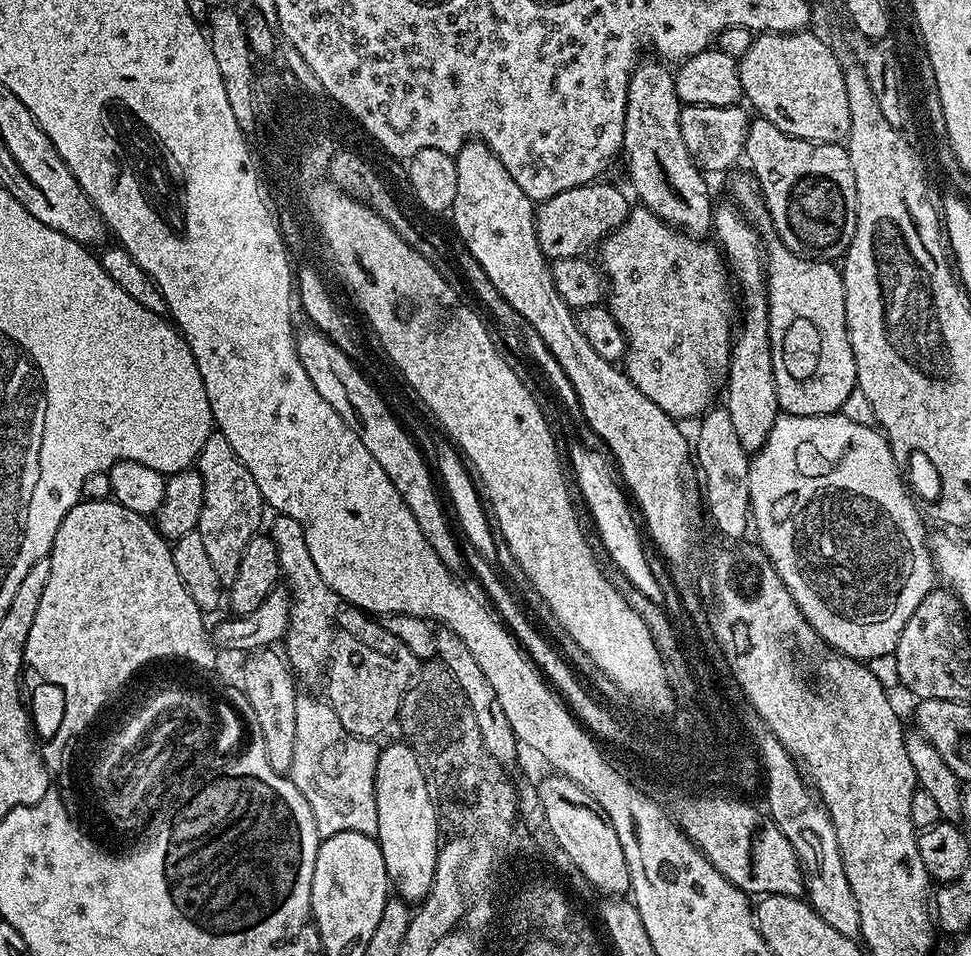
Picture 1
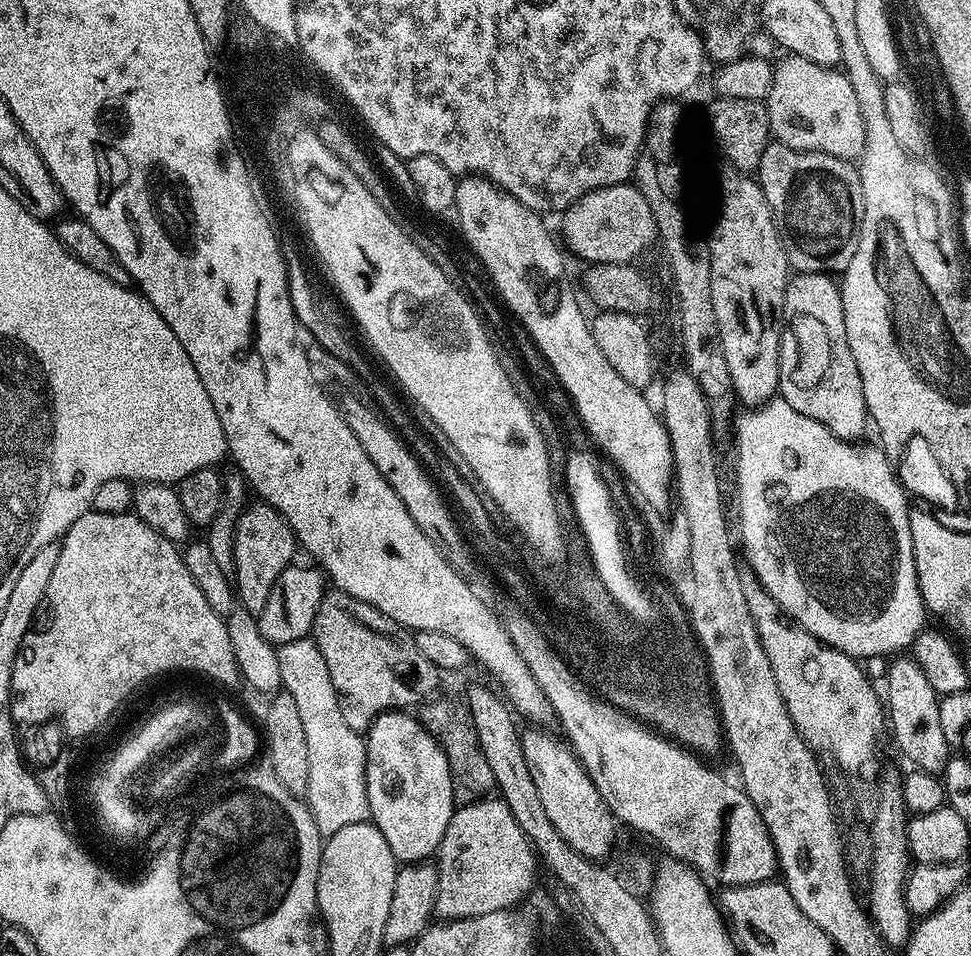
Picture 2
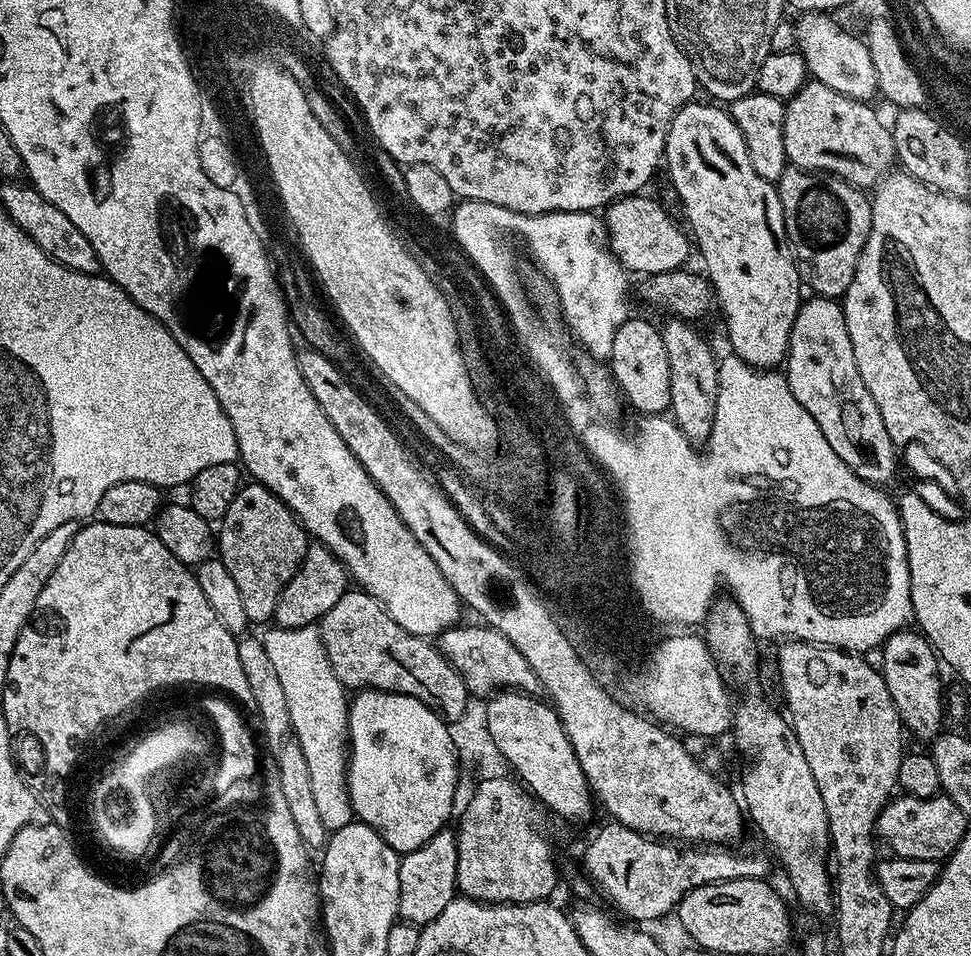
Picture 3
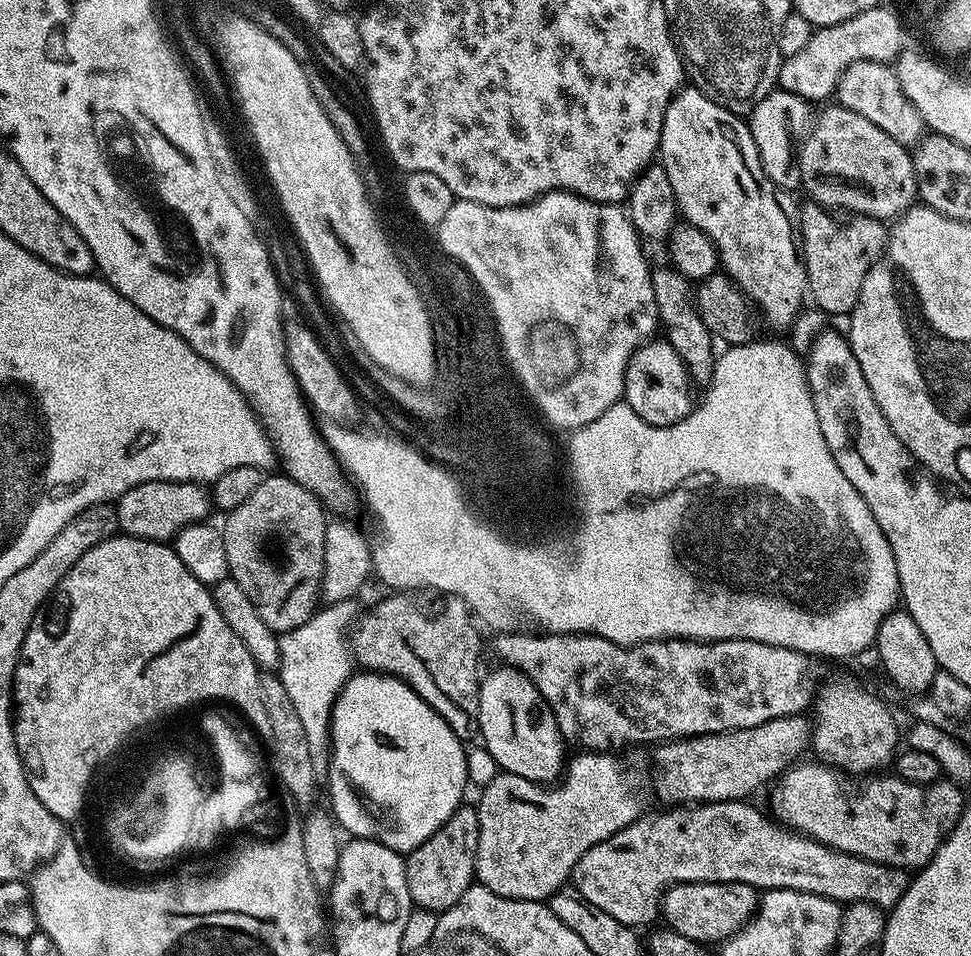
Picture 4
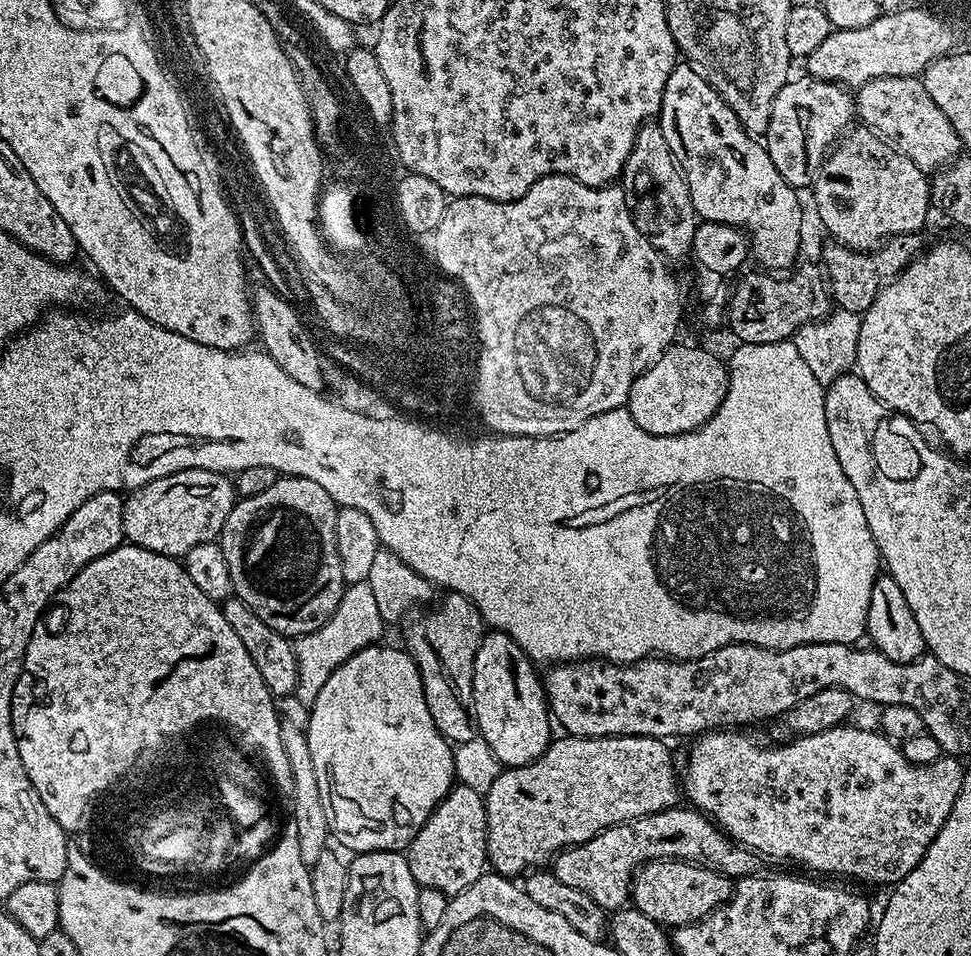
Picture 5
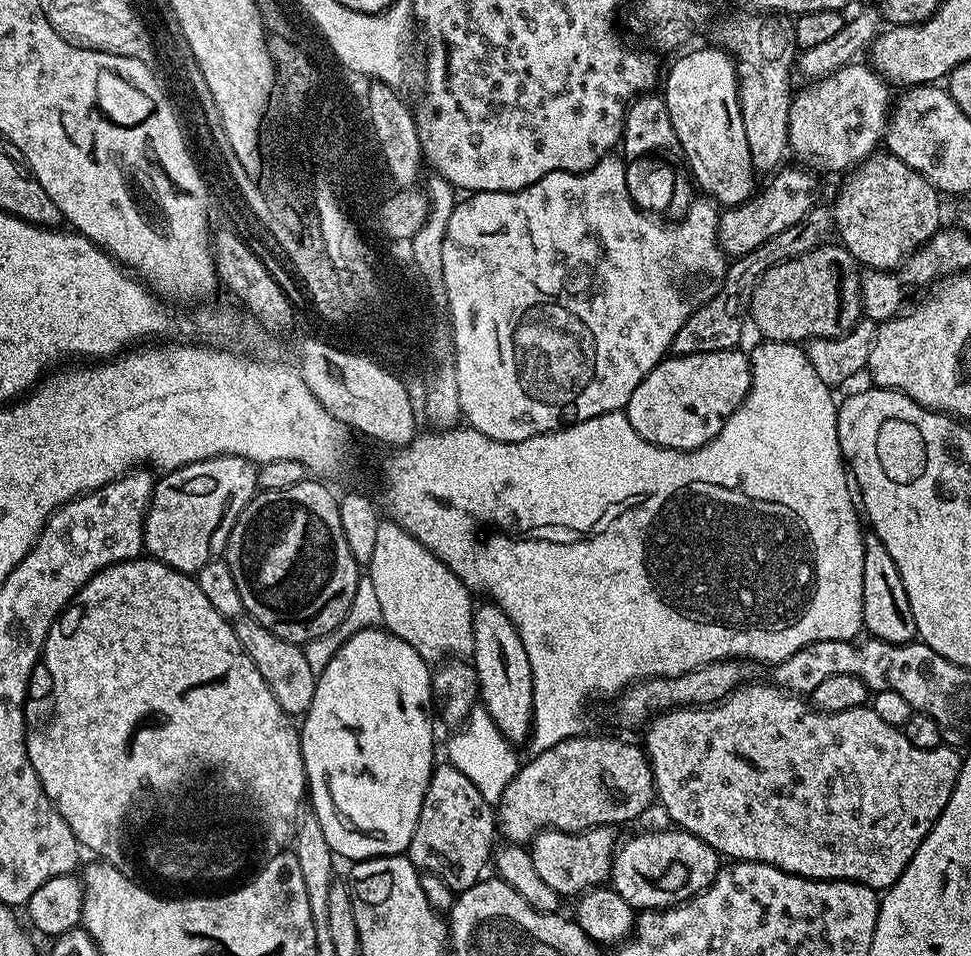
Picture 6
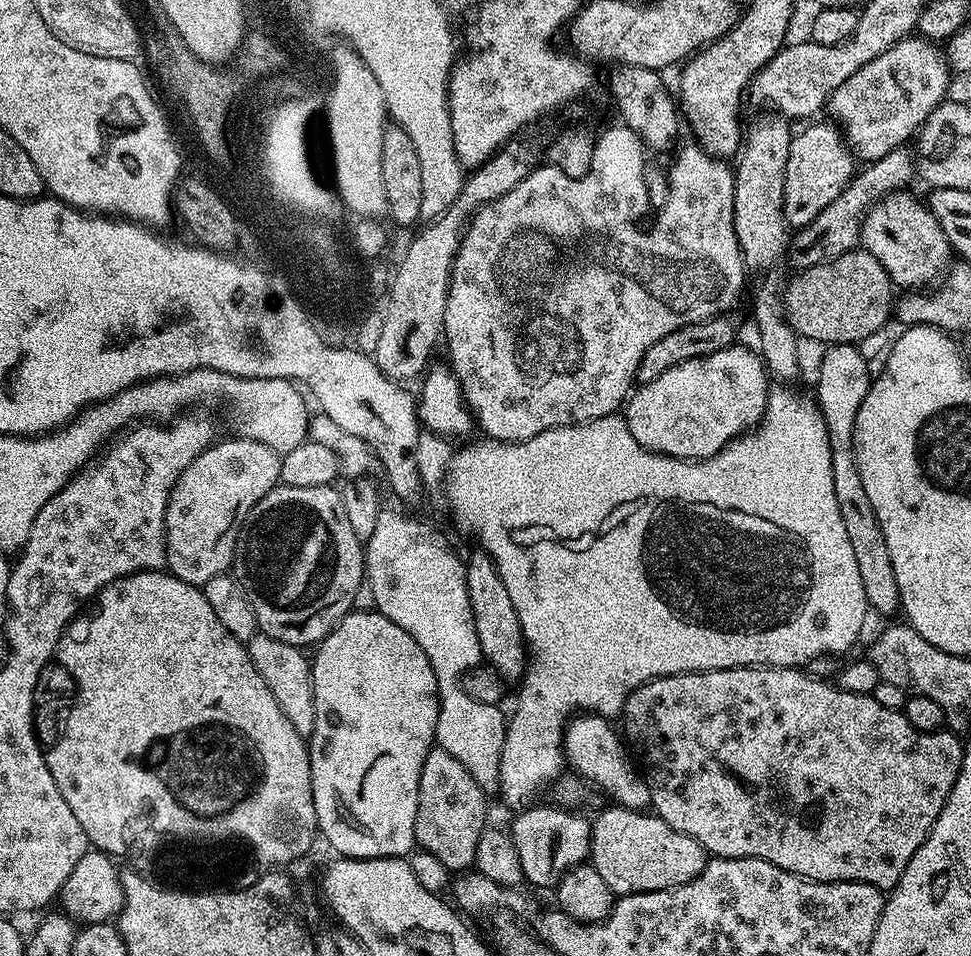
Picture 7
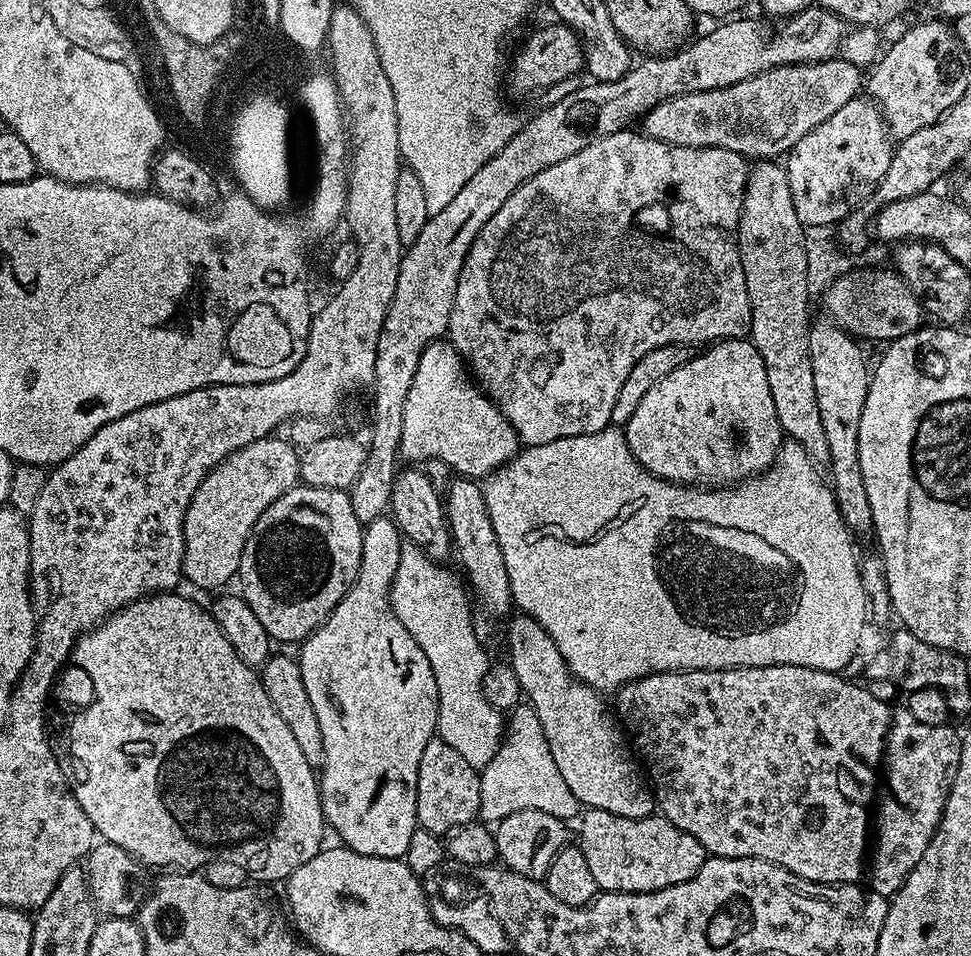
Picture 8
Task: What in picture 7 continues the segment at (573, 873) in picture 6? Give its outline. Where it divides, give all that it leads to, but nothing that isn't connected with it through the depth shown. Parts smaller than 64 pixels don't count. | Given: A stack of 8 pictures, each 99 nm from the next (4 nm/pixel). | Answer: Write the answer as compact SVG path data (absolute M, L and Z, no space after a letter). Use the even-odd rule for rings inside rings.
M525 807L512 820L510 835L514 850L518 850L518 862L522 862L524 879L530 885L555 889L556 884L568 873L568 869L585 863L592 850L592 820L575 816L575 811L556 808Z

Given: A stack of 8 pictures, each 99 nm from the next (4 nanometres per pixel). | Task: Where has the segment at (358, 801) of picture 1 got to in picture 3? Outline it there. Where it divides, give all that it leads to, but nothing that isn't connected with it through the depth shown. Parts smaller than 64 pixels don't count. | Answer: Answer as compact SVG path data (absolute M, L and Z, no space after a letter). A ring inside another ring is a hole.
M272 626L268 630L262 636L264 649L270 662L274 662L274 670L282 681L286 706L290 706L290 722L295 743L299 744L302 754L306 754L306 766L310 766L310 782L314 789L318 815L322 817L322 826L329 830L341 828L354 820L348 793L349 693L330 666L319 627Z

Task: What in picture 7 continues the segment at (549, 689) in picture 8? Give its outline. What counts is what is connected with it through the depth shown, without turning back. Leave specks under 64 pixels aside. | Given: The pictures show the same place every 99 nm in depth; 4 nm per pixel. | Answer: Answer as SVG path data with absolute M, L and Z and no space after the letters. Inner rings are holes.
M577 714L569 720L567 728L564 729L562 745L562 756L567 767L591 787L593 784L606 795L612 796L611 801L615 805L633 810L647 809L652 802L648 784L638 771L621 733L617 729L616 733L608 724L611 723L605 717L595 714Z

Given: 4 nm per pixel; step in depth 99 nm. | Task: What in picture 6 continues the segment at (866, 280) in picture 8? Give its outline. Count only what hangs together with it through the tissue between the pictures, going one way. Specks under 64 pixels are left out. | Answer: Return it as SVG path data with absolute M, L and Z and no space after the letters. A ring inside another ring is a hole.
M821 243L819 246L811 248L809 252L804 252L800 256L795 256L792 260L782 262L778 266L774 266L770 270L766 270L766 274L762 274L756 281L756 289L752 295L752 307L750 309L751 323L756 323L756 328L761 332L764 340L787 340L789 342L811 342L818 339L834 339L838 336L847 334L862 319L862 309L860 306L860 277L862 275L861 265L857 264L855 258L848 252L847 248L839 243L827 244Z

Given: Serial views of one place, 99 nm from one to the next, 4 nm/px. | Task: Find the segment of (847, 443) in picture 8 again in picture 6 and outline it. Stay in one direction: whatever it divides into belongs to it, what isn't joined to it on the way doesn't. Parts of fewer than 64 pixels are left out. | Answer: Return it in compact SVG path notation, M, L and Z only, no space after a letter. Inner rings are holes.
M874 534L864 537L862 554L862 614L864 627L871 639L890 642L891 644L910 644L917 639L914 614L910 611L910 598L902 586L898 566L890 558L890 550Z

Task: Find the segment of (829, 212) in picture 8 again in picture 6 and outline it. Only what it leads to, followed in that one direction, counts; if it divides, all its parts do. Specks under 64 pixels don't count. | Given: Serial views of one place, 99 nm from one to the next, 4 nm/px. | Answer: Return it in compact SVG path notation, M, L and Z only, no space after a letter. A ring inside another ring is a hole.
M781 167L771 177L771 179L773 178L772 185L764 193L761 191L759 194L753 195L752 199L745 200L742 204L725 207L720 212L716 237L725 257L735 258L750 254L750 250L758 250L758 246L762 246L762 242L782 234L782 230L790 230L790 226L794 226L808 217L808 213L817 203L816 180L811 176L813 173L807 167L788 167Z

